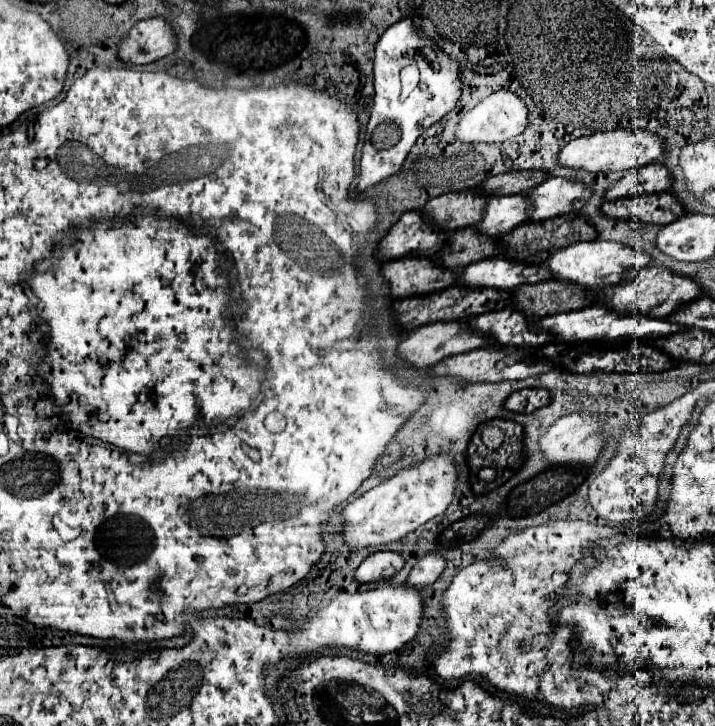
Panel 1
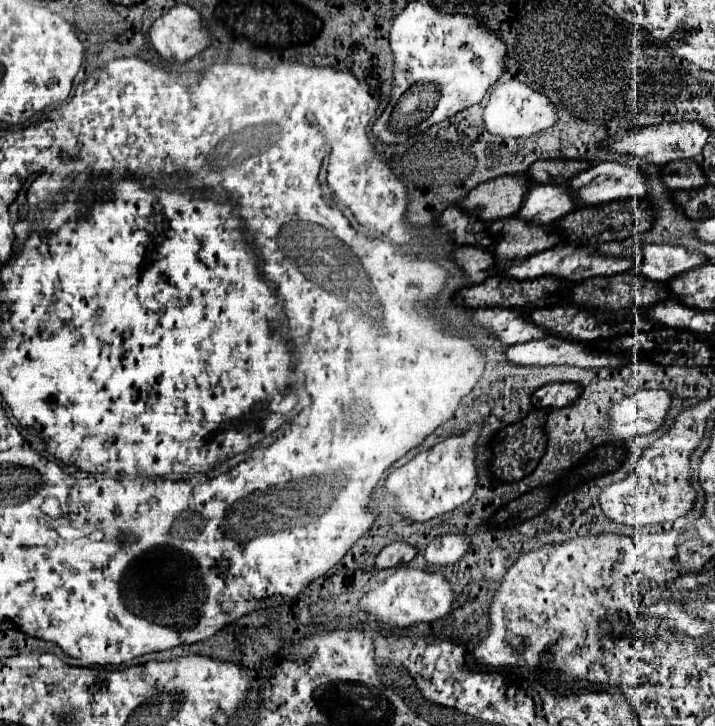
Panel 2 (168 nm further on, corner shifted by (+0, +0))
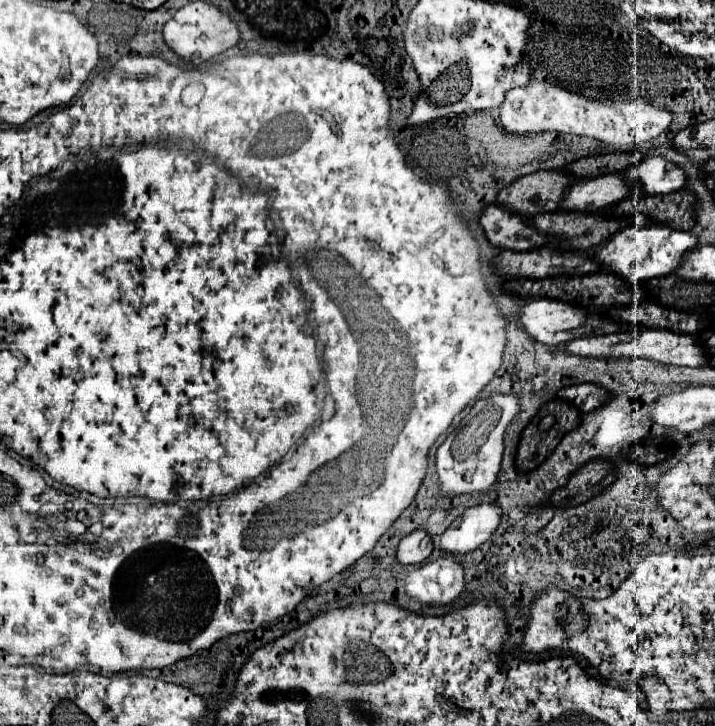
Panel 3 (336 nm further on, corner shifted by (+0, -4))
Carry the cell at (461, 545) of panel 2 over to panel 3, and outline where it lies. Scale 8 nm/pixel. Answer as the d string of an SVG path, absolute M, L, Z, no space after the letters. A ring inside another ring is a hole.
M481 503L477 507L469 507L443 533L439 549L451 555L471 553L491 537L491 533L499 525L499 519L501 519L501 509L497 505Z

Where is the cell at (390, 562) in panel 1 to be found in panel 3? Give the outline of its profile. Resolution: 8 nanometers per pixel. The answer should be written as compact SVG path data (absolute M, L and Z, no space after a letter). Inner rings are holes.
M423 529L413 531L411 535L403 537L397 547L397 561L403 565L417 565L423 563L433 551L433 543Z

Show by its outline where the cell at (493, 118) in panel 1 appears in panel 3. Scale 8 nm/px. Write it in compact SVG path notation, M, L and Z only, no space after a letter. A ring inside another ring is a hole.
M529 83L525 87L515 87L505 93L505 101L499 107L499 123L503 131L511 135L557 131L589 135L617 147L633 147L663 133L671 123L671 115L665 109L655 107L643 99L601 103L569 93L551 83Z

